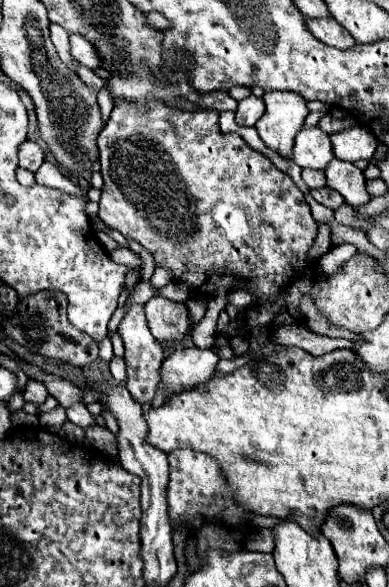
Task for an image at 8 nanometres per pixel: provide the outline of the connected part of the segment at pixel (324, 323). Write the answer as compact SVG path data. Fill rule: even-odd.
M304 294L304 298L300 300L300 310L302 310L304 318L306 318L306 326L308 326L312 332L322 334L322 336L330 336L330 338L348 338L348 340L358 340L358 336L352 334L352 332L348 332L346 328L338 328L338 326L330 324L330 322L322 316L322 312L316 308L312 296Z

